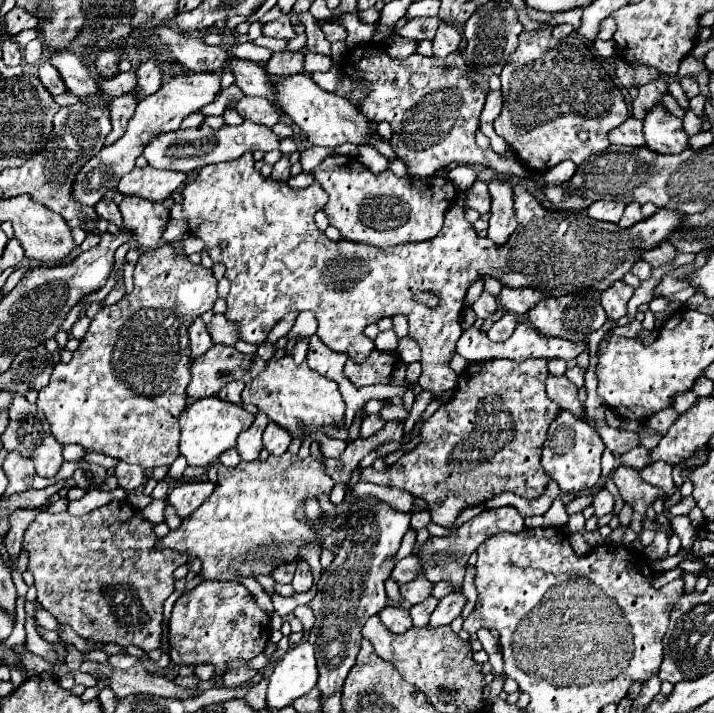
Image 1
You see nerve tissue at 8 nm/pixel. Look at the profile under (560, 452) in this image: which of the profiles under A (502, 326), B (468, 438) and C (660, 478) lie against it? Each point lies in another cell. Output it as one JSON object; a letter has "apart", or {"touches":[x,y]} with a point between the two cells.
{"A":"apart","B":{"touches":[542,445]},"C":"apart"}

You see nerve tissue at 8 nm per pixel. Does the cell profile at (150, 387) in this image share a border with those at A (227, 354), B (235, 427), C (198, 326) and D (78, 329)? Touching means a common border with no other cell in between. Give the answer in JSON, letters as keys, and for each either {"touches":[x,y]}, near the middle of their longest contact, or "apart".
{"A":{"touches":[189,381]},"B":{"touches":[180,428]},"C":{"touches":[188,336]},"D":{"touches":[86,331]}}

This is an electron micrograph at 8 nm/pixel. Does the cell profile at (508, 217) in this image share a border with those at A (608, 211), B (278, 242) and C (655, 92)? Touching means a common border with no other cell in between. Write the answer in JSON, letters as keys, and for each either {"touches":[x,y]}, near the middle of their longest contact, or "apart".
{"A":"apart","B":{"touches":[516,220]},"C":"apart"}

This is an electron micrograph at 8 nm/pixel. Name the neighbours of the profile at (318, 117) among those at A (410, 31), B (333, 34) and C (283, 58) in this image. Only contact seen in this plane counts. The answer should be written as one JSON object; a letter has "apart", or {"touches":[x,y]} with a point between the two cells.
{"A":"apart","B":"apart","C":{"touches":[286,75]}}

